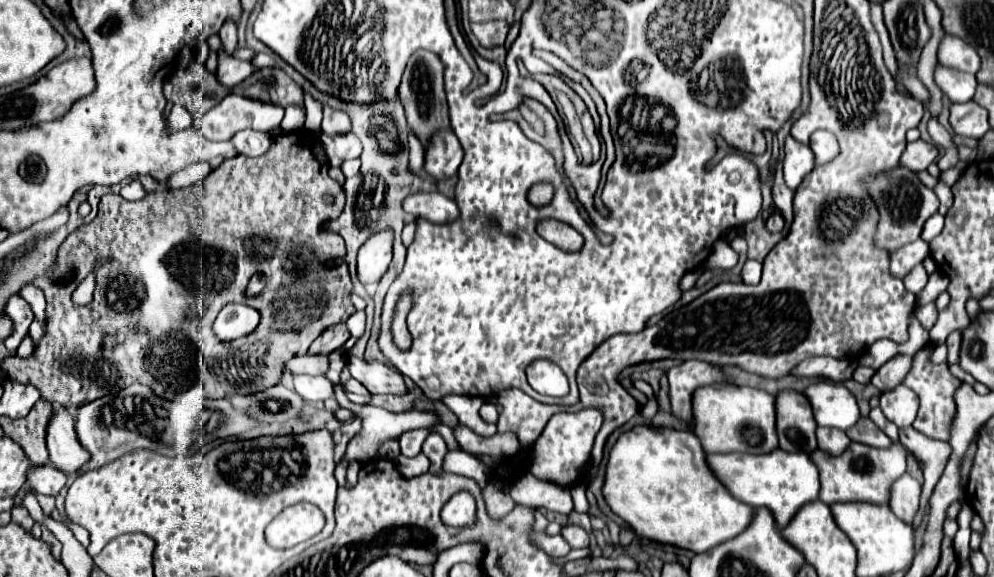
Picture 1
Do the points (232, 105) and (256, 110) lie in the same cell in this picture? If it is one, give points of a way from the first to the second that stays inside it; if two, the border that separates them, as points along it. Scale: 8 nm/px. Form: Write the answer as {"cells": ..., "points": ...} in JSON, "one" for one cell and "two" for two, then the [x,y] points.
{"cells":"one","points":[[244,106]]}

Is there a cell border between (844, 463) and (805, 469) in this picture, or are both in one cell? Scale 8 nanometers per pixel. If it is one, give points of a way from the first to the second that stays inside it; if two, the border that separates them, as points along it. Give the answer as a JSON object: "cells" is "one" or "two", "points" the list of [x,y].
{"cells":"two","points":[[809,455],[811,457],[811,460],[815,463],[815,466],[817,466],[817,470],[820,471],[819,498]]}

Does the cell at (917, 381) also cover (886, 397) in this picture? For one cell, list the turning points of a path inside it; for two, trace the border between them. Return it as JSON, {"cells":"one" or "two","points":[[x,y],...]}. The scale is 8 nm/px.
{"cells":"two","points":[[902,383],[905,386],[907,386],[907,388],[913,390],[915,394],[917,394],[918,401],[920,402],[918,414],[912,426]]}

